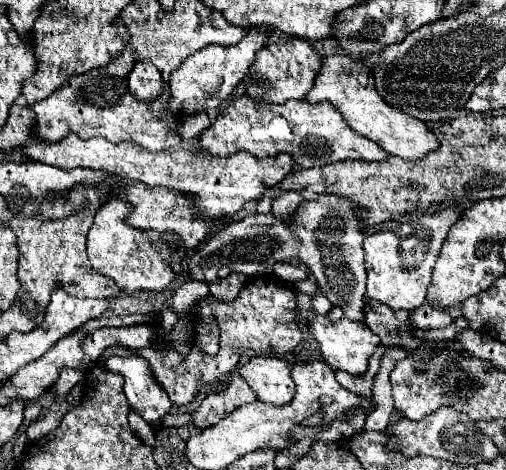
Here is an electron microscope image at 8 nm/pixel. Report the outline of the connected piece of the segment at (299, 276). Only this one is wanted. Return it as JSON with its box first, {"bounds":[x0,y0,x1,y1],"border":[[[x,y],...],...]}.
{"bounds":[274,262,308,282],"border":[[[276,262],[274,264],[274,274],[286,282],[296,282],[296,280],[304,280],[308,278],[308,272],[304,272],[302,268],[298,266],[292,266],[292,264],[286,264],[286,262]]]}

